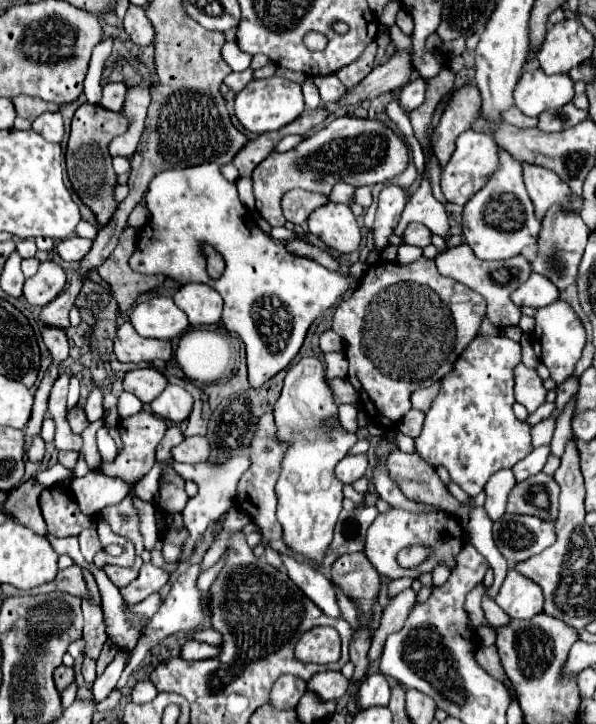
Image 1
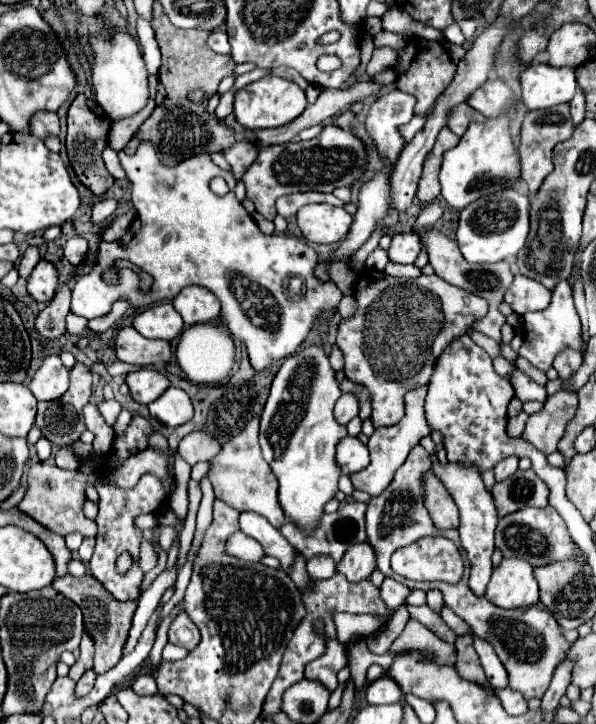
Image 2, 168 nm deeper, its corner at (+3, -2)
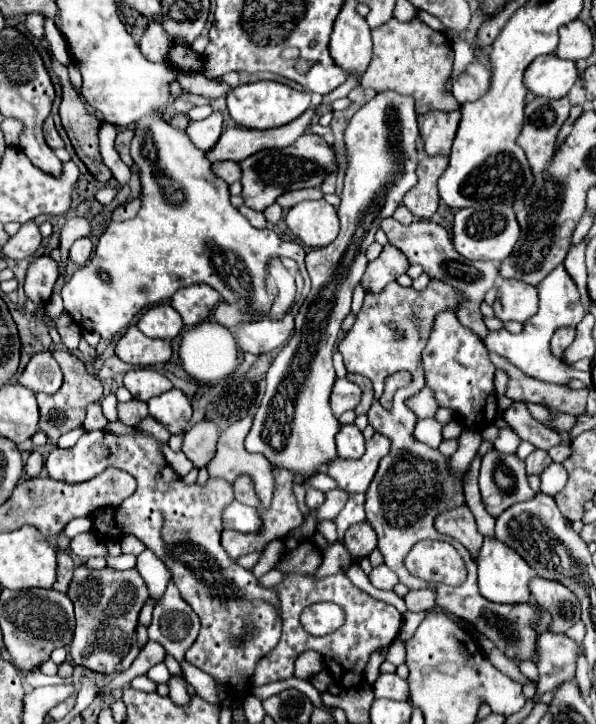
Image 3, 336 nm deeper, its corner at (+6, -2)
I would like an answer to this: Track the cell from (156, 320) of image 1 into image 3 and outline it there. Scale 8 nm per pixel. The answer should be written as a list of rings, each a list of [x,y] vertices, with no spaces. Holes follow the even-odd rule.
[[[166,302],[166,304],[158,304],[148,308],[138,324],[136,324],[146,336],[150,338],[164,338],[164,340],[172,340],[174,336],[178,336],[184,328],[180,314]]]

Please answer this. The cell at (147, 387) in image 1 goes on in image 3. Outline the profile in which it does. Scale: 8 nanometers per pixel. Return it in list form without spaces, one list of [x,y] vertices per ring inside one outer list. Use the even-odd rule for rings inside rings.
[[[140,368],[140,370],[130,370],[124,376],[124,386],[130,390],[130,394],[142,402],[160,396],[168,390],[172,390],[172,382],[150,368]]]

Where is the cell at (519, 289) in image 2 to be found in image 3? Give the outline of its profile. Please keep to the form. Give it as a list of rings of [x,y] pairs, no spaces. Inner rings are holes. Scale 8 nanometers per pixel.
[[[504,280],[498,288],[498,298],[494,302],[494,314],[502,322],[526,322],[538,310],[538,292],[518,280]]]

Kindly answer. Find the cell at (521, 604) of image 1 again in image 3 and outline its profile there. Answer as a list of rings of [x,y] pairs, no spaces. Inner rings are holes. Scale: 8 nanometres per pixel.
[[[486,536],[476,564],[478,564],[478,586],[484,598],[498,604],[516,604],[530,600],[528,580],[532,580],[536,572],[532,572],[532,568],[528,568],[528,564],[524,562],[524,558],[512,552],[512,548],[508,548],[504,542]]]

